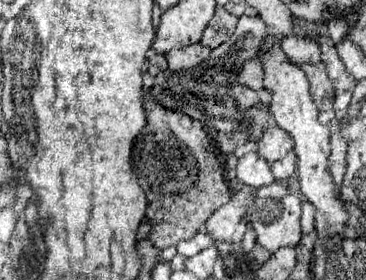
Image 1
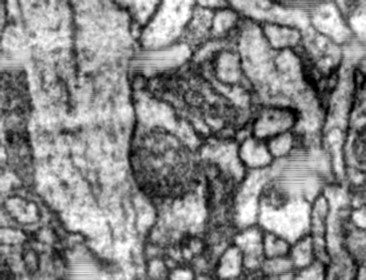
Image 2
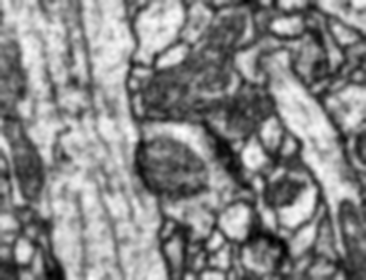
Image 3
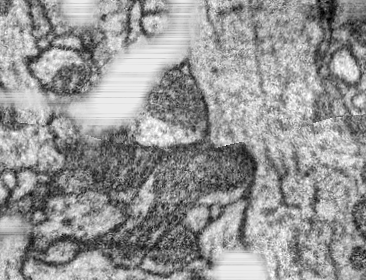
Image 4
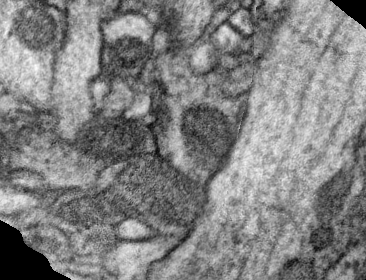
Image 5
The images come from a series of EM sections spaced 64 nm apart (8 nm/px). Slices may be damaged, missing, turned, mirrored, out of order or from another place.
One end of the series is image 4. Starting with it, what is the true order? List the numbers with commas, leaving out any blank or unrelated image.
4, 5, 3, 1, 2

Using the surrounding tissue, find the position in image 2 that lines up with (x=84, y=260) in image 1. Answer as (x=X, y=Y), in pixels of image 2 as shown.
(x=109, y=275)

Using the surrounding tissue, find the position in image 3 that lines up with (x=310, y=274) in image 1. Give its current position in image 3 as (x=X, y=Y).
(x=333, y=247)

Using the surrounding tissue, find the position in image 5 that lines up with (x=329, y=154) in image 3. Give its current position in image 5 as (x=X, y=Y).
(x=74, y=52)

